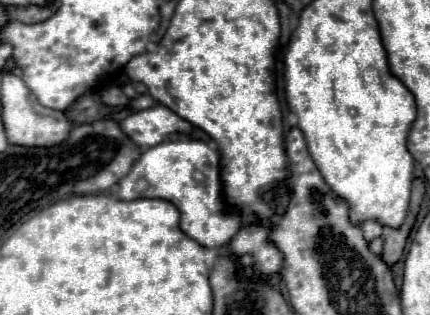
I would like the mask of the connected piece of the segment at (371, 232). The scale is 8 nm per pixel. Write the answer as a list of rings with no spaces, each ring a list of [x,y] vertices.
[[[368,220],[366,224],[362,224],[362,232],[364,232],[366,242],[372,242],[374,238],[378,238],[382,234],[382,226],[374,224],[374,220]]]

